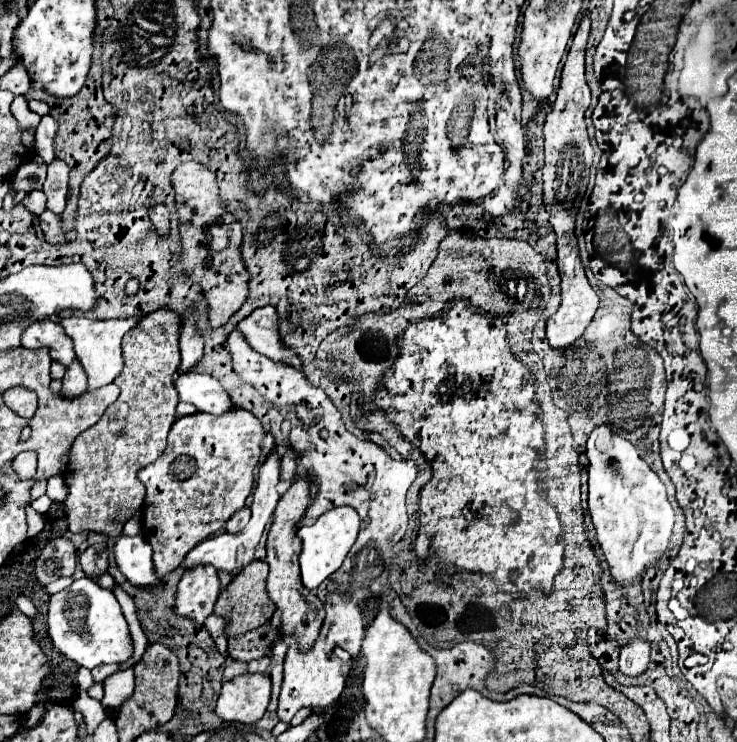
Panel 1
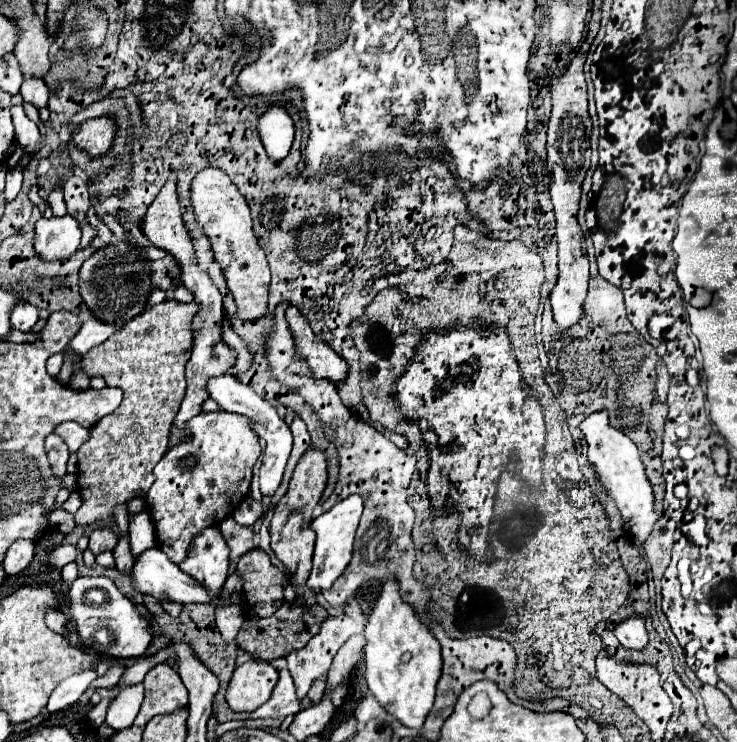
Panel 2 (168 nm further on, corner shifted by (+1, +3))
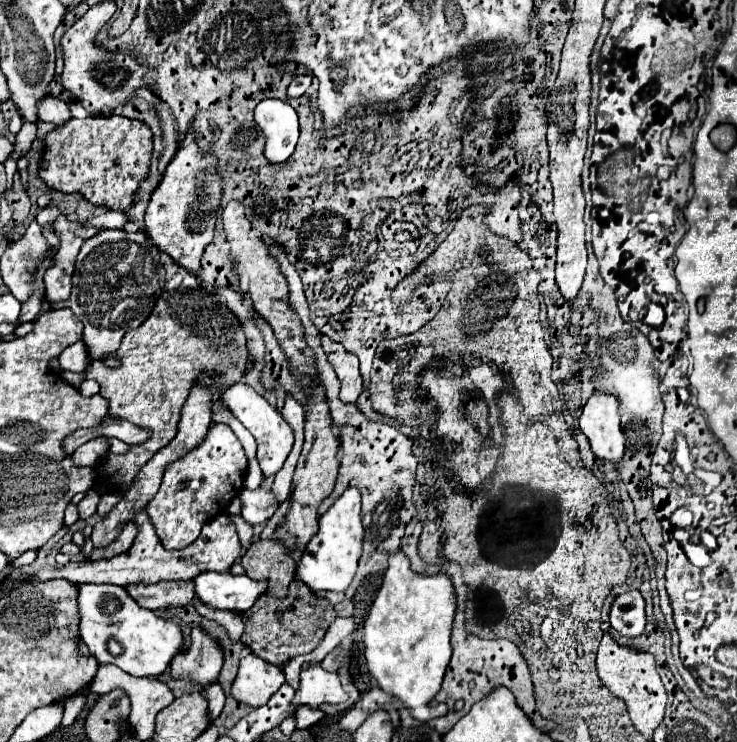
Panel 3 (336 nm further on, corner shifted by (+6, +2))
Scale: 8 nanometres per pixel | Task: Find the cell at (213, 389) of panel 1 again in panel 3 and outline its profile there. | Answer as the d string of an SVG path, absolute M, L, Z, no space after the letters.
M238 383L238 385L232 385L230 389L226 389L226 393L222 395L222 401L230 407L232 415L254 435L256 445L258 445L258 461L260 461L260 469L262 469L264 477L276 475L282 469L282 465L294 445L294 433L292 433L290 425L262 395L258 395L246 383Z

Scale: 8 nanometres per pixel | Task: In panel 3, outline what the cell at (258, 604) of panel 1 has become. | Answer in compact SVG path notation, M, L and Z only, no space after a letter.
M276 539L252 543L252 547L242 557L242 565L248 577L268 579L266 593L278 597L288 593L288 585L296 575L296 561L292 559L292 551Z

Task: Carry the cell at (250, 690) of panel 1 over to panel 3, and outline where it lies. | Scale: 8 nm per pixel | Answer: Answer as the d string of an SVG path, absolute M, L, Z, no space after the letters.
M246 655L240 661L238 675L232 683L232 697L252 707L262 707L280 689L284 671L278 665L266 663L256 655Z

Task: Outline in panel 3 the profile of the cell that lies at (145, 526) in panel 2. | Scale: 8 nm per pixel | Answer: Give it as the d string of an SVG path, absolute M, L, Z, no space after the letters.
M142 511L138 515L138 519L134 519L134 523L138 525L138 537L132 545L130 551L116 555L112 559L102 559L102 561L86 561L86 559L74 559L66 565L48 565L48 567L40 567L36 571L32 571L32 579L36 581L52 581L52 579L68 579L76 585L82 583L112 583L112 585L122 585L126 587L128 583L146 583L154 584L164 580L192 580L196 575L204 573L204 571L228 571L232 567L232 563L238 559L238 555L242 555L242 545L236 533L234 523L230 521L230 515L222 513L218 517L214 517L212 521L208 521L202 527L200 537L190 543L184 549L178 551L168 551L162 547L162 543L158 541L154 527L150 525L150 517L146 511Z

